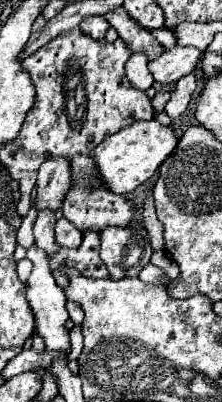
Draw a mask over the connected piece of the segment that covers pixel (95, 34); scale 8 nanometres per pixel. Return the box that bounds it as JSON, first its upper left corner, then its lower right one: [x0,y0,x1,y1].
[79,18,109,40]

